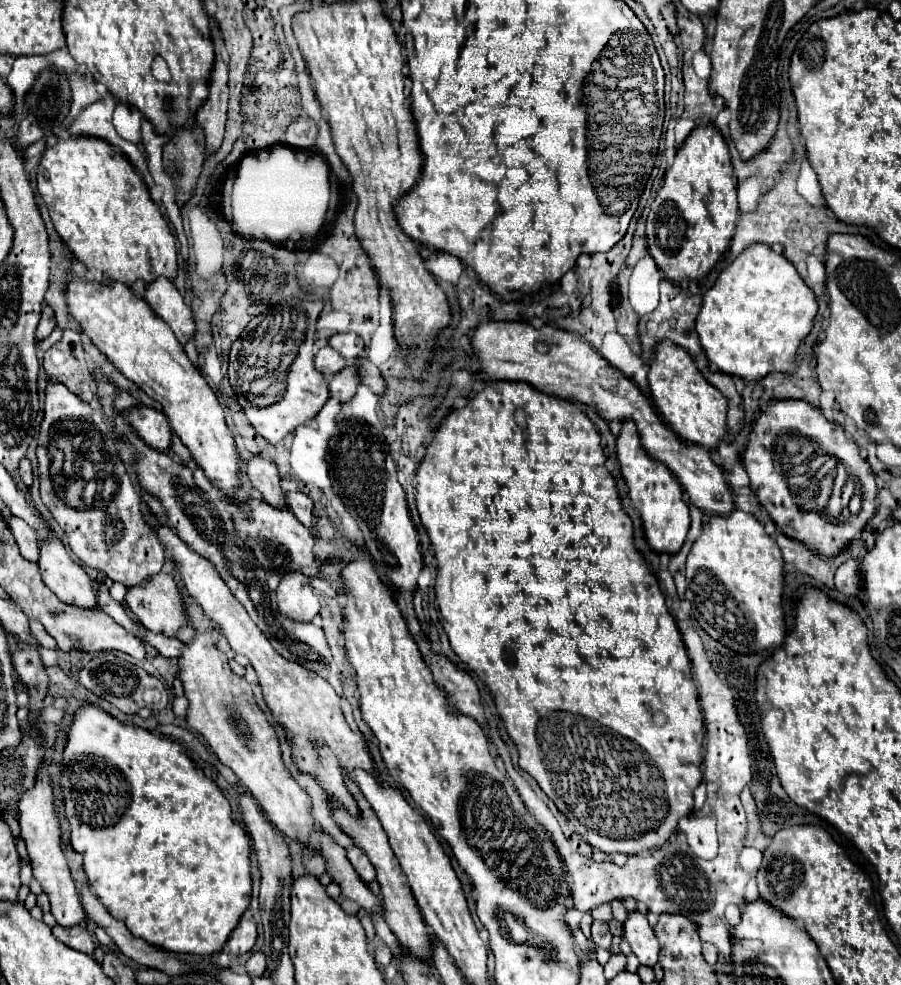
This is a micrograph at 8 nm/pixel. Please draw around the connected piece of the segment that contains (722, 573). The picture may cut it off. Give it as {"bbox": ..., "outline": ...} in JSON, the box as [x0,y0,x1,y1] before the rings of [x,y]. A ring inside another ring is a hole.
{"bbox":[686,508,784,654],"outline":[[[734,508],[728,516],[710,516],[702,526],[702,534],[694,542],[686,562],[686,600],[692,608],[692,618],[718,642],[740,654],[754,654],[766,648],[778,648],[784,642],[782,616],[782,554],[778,544],[764,532],[764,524]]]}

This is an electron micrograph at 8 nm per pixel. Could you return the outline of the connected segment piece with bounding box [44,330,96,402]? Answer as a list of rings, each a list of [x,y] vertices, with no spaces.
[[[64,330],[62,340],[44,354],[44,368],[48,376],[66,384],[82,400],[92,402],[96,398],[96,384],[90,376],[78,332]]]

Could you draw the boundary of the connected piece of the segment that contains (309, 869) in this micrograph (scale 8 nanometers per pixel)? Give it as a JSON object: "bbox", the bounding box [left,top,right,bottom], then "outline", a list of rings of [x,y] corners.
{"bbox":[305,856,325,877],"outline":[[[314,856],[310,861],[306,861],[305,872],[319,877],[325,872],[325,861],[321,856]]]}

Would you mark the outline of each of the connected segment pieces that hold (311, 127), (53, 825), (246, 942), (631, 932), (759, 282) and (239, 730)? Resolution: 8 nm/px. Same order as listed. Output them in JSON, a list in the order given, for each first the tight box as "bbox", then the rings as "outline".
[{"bbox":[284,116,318,150],"outline":[[[300,116],[294,122],[290,122],[290,126],[284,132],[284,144],[298,148],[298,150],[308,150],[314,146],[318,134],[318,126],[314,124],[314,120]]]},{"bbox":[20,768,86,928],"outline":[[[40,768],[38,770],[38,780],[36,786],[26,792],[20,800],[20,830],[22,830],[22,838],[26,842],[30,860],[32,860],[32,870],[34,870],[34,878],[42,884],[42,890],[48,894],[50,904],[52,904],[52,916],[56,918],[56,922],[64,928],[74,928],[78,926],[86,914],[84,908],[80,906],[78,894],[76,894],[76,886],[74,880],[70,876],[66,858],[60,850],[60,824],[56,818],[56,808],[54,808],[54,794],[52,794],[52,786],[50,786],[50,778],[48,774]]]},{"bbox":[226,912,258,956],"outline":[[[246,912],[246,914],[242,916],[242,920],[238,922],[236,930],[230,934],[230,938],[228,938],[228,942],[226,942],[226,950],[228,950],[230,954],[234,954],[234,956],[246,954],[246,952],[252,950],[252,946],[254,946],[254,942],[256,942],[256,936],[258,936],[258,934],[256,934],[256,924],[254,924],[250,912]]]},{"bbox":[624,912,660,966],"outline":[[[628,912],[628,918],[624,922],[624,938],[628,940],[642,966],[656,966],[660,946],[652,932],[652,926],[642,912]]]},{"bbox":[696,242,816,380],"outline":[[[758,242],[750,248],[744,248],[736,256],[736,260],[720,272],[714,286],[704,292],[702,306],[696,318],[696,332],[714,368],[732,376],[740,376],[744,380],[760,380],[770,372],[790,372],[794,368],[794,354],[798,350],[800,340],[810,332],[816,310],[816,296],[804,284],[796,268],[782,254]]]},{"bbox":[178,590,316,844],"outline":[[[182,590],[182,594],[186,596],[190,624],[198,630],[198,636],[188,642],[180,654],[178,676],[182,678],[186,698],[190,700],[186,720],[192,728],[198,730],[198,734],[204,736],[218,760],[234,770],[240,784],[246,786],[246,790],[258,800],[270,822],[276,824],[276,828],[286,836],[304,844],[310,832],[316,828],[316,822],[308,812],[310,796],[296,784],[296,780],[292,780],[292,774],[284,766],[276,732],[268,724],[262,710],[256,706],[252,688],[244,678],[230,670],[226,654],[214,648],[218,642],[218,630],[214,624],[210,624],[210,620],[206,620],[206,616],[202,616],[202,612],[198,612],[198,606],[188,600],[186,590]]]}]

